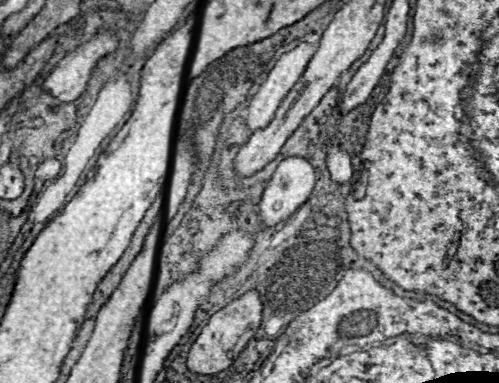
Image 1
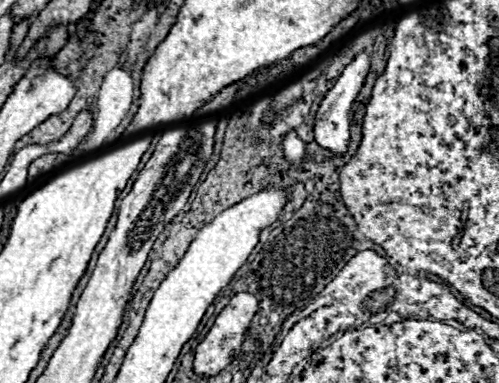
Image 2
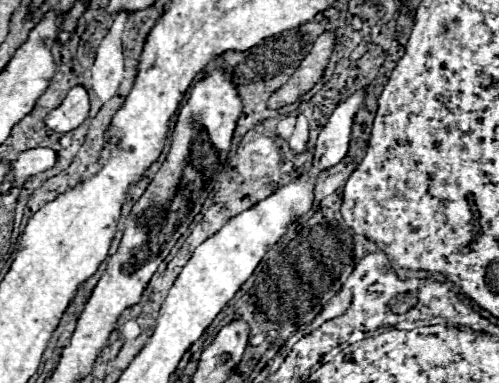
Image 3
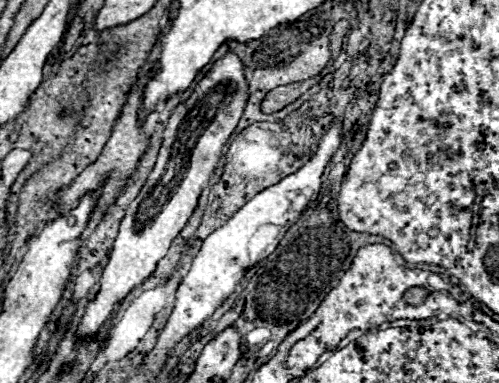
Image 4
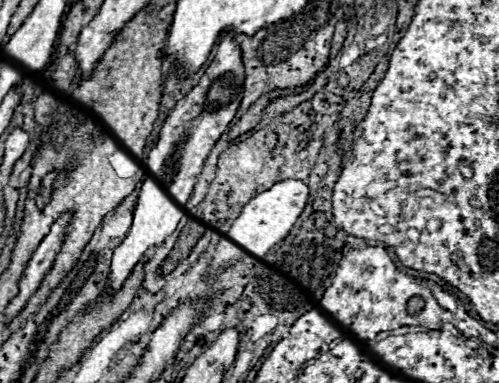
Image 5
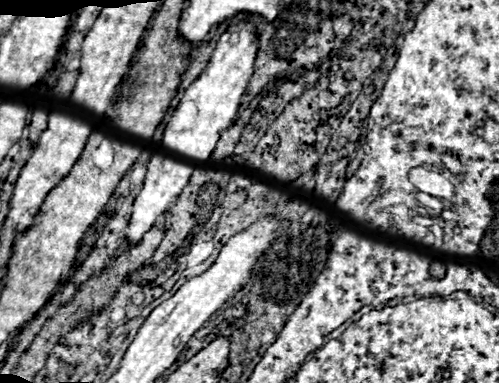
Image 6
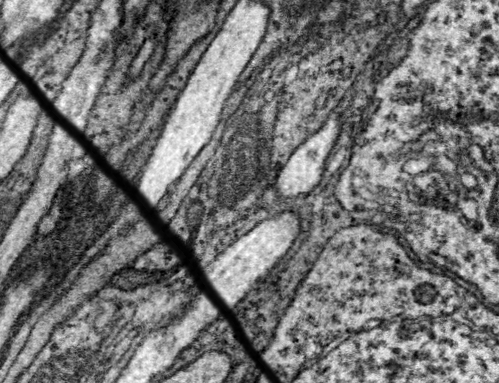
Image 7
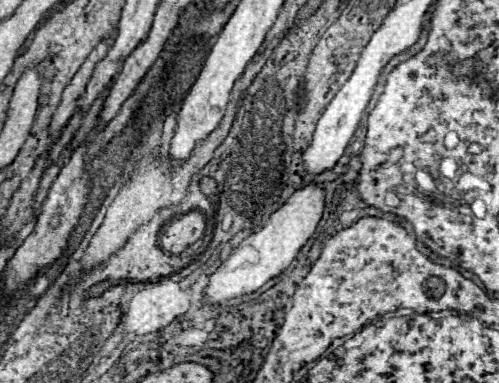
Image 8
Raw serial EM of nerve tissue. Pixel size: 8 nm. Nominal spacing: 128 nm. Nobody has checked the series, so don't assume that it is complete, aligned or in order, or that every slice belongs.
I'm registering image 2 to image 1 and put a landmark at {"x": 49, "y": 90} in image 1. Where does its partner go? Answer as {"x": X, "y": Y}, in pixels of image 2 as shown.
{"x": 48, "y": 105}

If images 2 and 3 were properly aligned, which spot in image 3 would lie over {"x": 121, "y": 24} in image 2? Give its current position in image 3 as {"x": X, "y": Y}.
{"x": 114, "y": 8}

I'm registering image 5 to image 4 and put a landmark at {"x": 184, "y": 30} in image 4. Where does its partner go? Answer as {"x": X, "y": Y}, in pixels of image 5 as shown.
{"x": 176, "y": 41}

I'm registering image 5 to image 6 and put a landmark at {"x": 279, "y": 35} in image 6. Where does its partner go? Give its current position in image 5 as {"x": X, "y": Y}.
{"x": 279, "y": 28}

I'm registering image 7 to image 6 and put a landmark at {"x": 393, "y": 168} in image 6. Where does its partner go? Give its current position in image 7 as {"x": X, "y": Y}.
{"x": 395, "y": 149}

